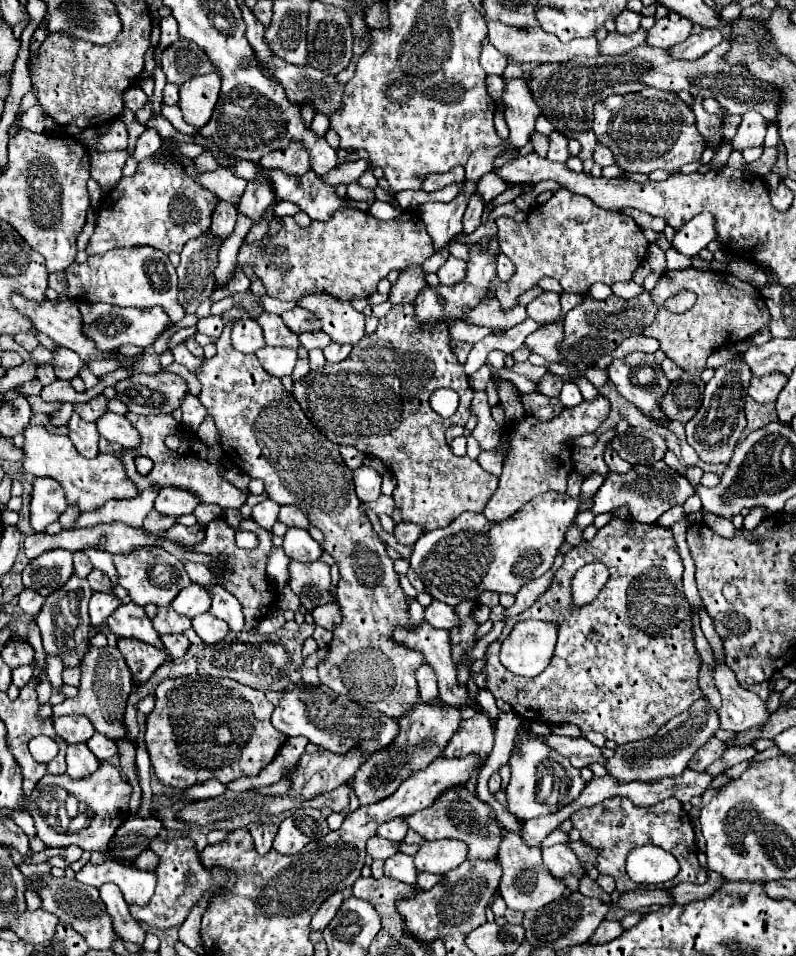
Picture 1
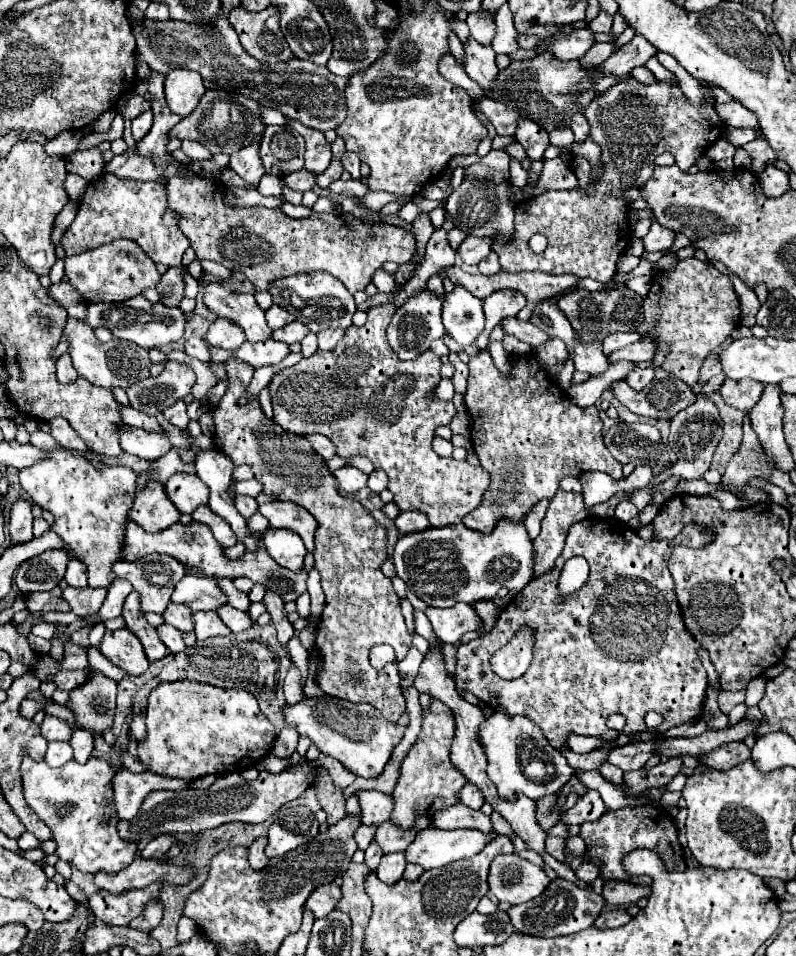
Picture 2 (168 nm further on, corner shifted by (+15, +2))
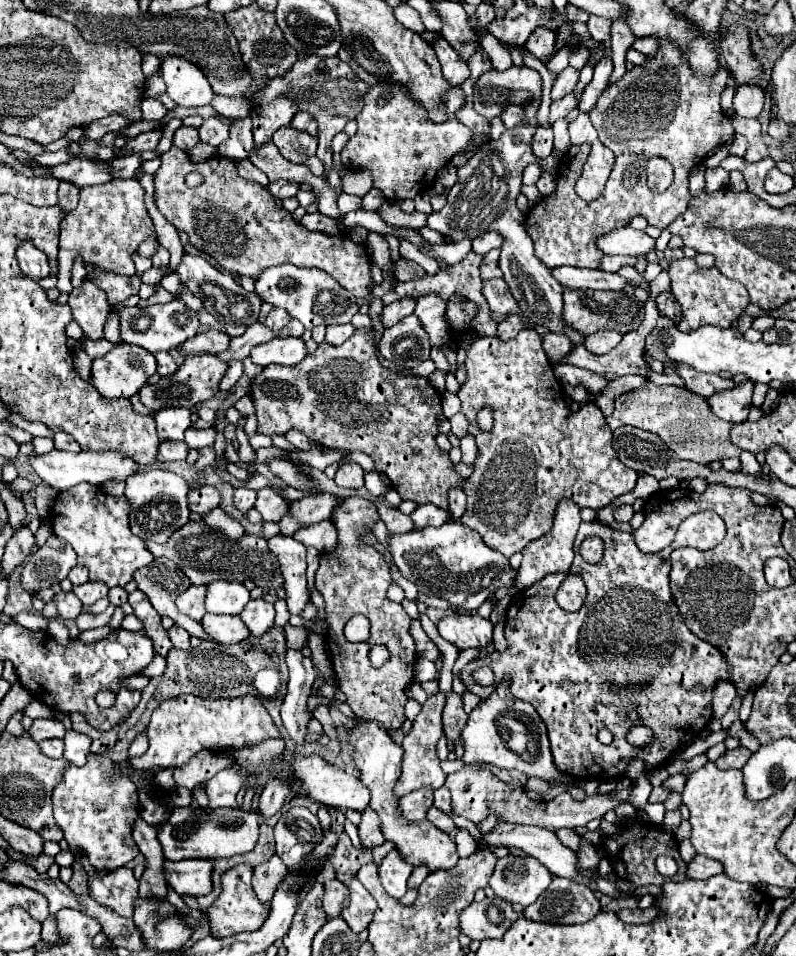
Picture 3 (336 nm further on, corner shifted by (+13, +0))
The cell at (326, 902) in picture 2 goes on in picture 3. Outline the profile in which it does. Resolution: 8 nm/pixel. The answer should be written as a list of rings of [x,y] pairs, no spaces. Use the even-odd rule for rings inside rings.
[[[333,879],[333,881],[325,881],[325,895],[323,895],[323,909],[327,913],[327,917],[335,917],[341,913],[341,909],[347,905],[349,899],[349,891],[347,885]]]

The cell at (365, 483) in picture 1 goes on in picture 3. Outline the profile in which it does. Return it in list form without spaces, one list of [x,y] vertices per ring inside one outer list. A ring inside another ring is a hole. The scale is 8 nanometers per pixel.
[[[345,461],[339,471],[335,473],[335,483],[347,489],[361,489],[363,487],[363,469],[355,461]]]

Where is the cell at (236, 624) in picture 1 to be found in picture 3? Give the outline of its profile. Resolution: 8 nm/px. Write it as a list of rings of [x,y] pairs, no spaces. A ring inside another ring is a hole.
[[[263,599],[249,601],[247,607],[241,611],[239,617],[243,619],[243,623],[251,631],[251,635],[253,637],[259,637],[259,635],[263,635],[265,631],[269,631],[273,627],[275,607],[273,607],[273,603],[263,601]]]

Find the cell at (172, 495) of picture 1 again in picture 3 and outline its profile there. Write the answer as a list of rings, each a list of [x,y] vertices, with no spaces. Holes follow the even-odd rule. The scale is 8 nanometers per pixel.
[[[197,485],[197,487],[191,487],[187,499],[189,499],[189,509],[193,513],[203,515],[219,505],[219,491],[209,485]]]

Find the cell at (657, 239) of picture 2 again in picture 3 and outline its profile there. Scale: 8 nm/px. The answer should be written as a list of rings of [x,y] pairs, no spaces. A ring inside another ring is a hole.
[[[631,227],[615,229],[603,237],[597,239],[597,247],[605,255],[647,255],[649,251],[655,251],[655,239],[649,237],[645,231],[637,231]]]

